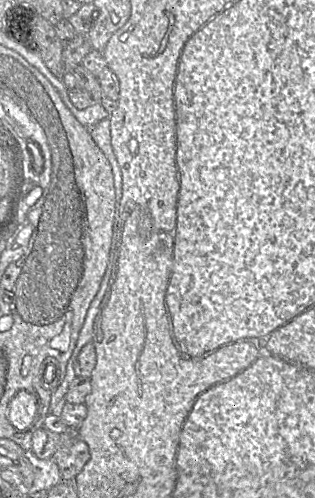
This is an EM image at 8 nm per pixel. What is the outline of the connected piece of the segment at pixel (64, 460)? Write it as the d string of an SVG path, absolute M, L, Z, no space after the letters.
M67 427L59 434L59 441L52 459L58 466L62 482L73 482L90 458L88 445L78 429Z

